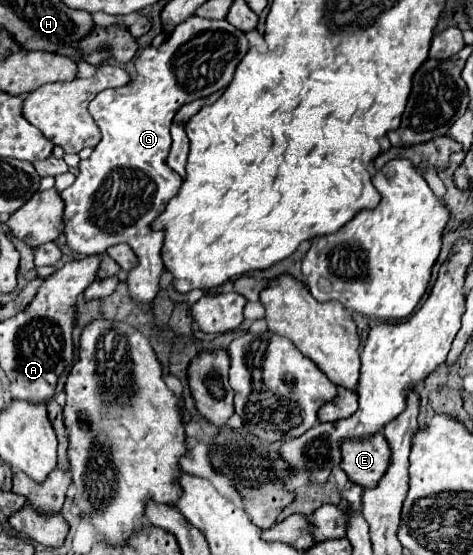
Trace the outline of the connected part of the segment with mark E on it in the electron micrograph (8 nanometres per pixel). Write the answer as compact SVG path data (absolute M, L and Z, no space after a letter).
M381 433L341 443L341 465L351 481L361 487L375 487L389 467L389 445Z

